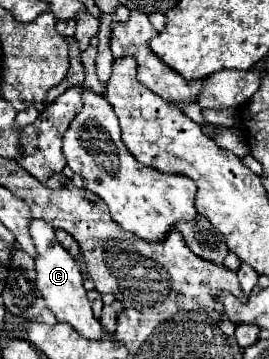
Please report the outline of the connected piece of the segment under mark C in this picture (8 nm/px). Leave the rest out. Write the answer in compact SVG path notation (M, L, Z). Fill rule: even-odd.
M33 219L31 221L31 237L33 237L33 243L35 243L37 253L39 253L39 257L35 259L35 265L37 265L37 289L43 293L43 299L45 299L47 307L55 313L57 321L69 323L85 339L93 339L93 341L103 339L103 327L93 317L91 303L89 303L87 291L83 287L81 269L79 269L77 261L55 239L55 229L47 221Z

